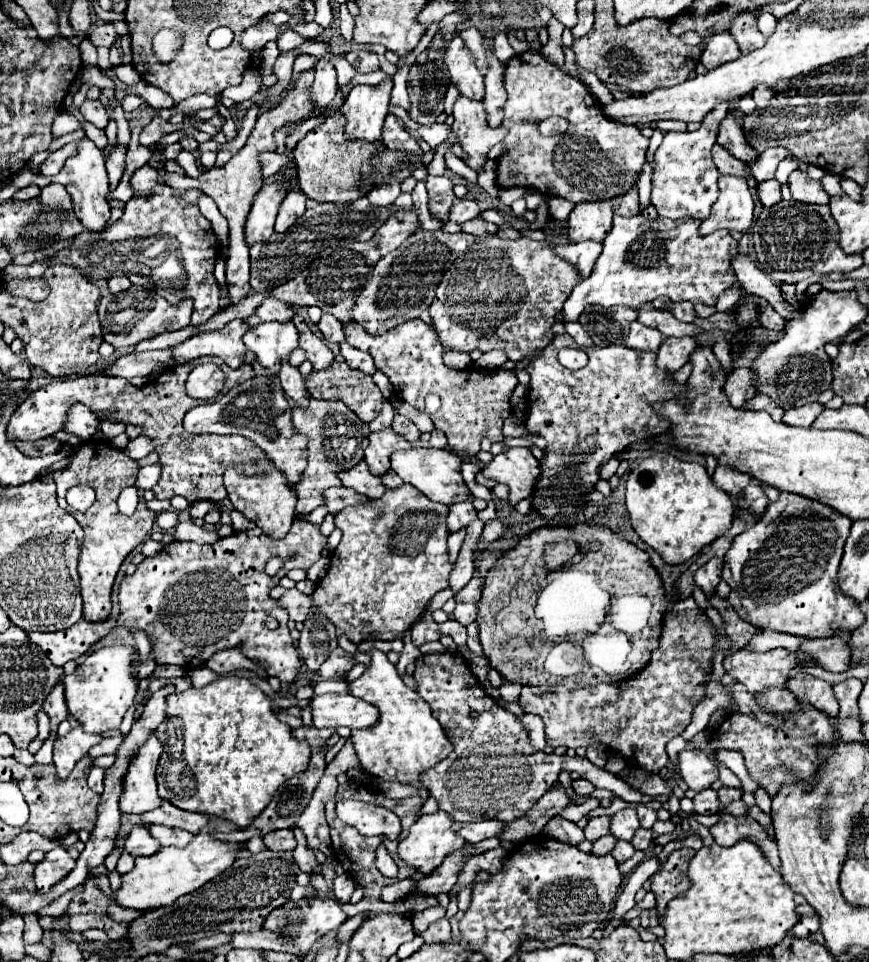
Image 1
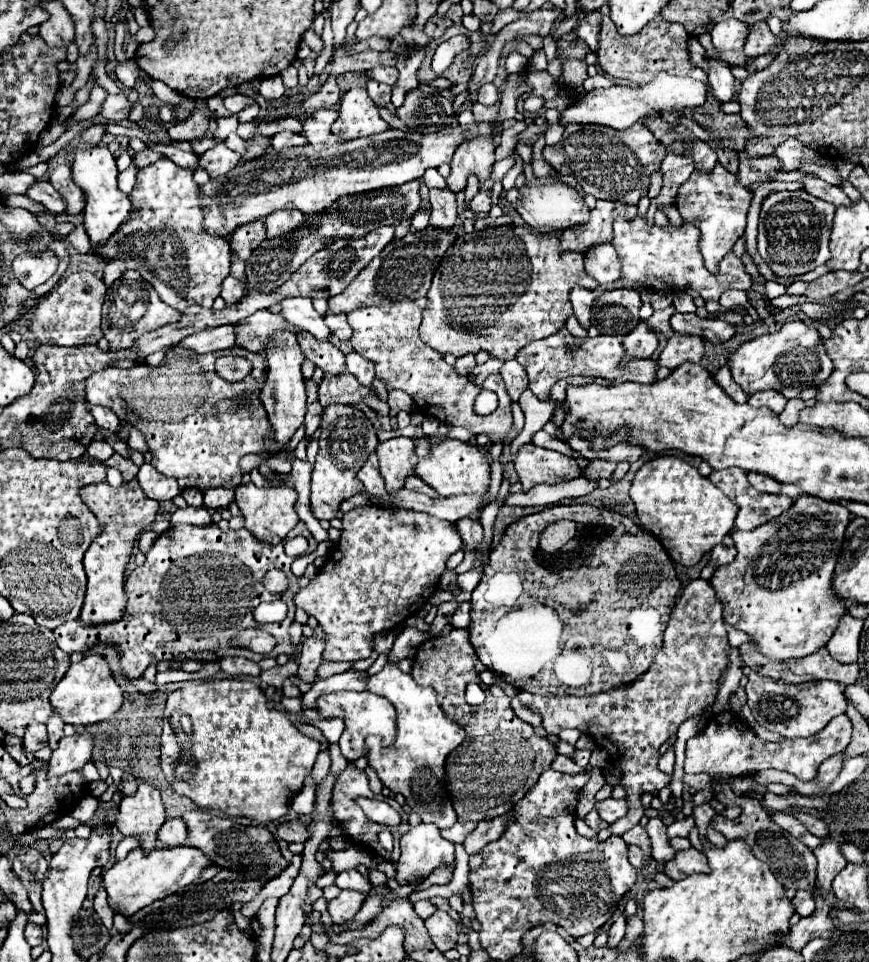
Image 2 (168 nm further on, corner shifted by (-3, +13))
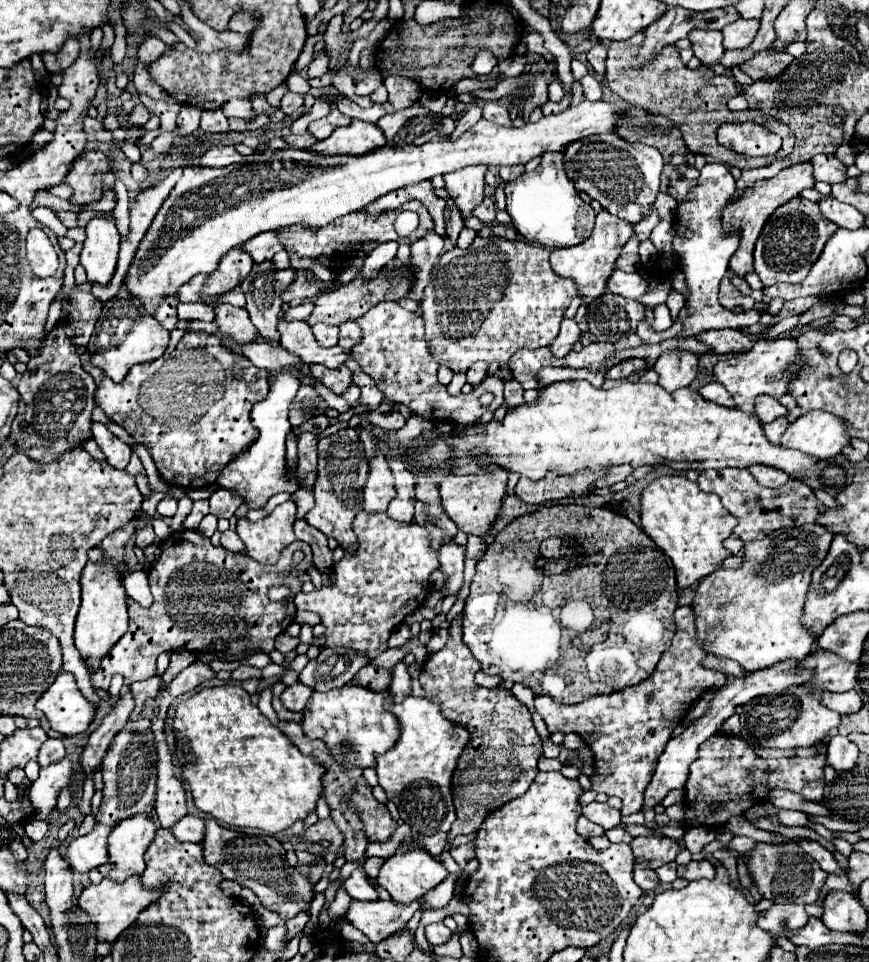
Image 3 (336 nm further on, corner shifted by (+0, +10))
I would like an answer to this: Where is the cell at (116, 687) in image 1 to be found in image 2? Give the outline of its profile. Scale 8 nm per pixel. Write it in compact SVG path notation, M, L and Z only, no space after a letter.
M89 655L81 663L71 663L69 673L65 673L65 677L53 689L49 701L51 701L51 707L61 715L63 723L91 725L113 717L123 703L123 693L121 693L121 687L115 683L107 661L99 655Z

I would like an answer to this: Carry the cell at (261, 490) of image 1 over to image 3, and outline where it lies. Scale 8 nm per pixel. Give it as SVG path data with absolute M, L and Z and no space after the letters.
M286 500L276 506L274 512L258 522L250 522L248 518L238 518L236 532L246 546L246 552L260 564L276 564L284 546L296 540L294 524L296 520L296 504Z

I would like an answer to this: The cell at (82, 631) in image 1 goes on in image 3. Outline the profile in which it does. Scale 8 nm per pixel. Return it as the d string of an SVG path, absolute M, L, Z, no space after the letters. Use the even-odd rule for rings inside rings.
M198 530L172 532L166 540L160 542L160 550L162 550L162 554L158 556L158 560L152 564L152 568L148 572L150 590L152 590L152 596L154 596L152 606L144 608L136 600L128 598L128 614L130 614L128 632L102 658L98 670L88 668L92 684L96 688L100 688L100 690L108 690L108 684L110 684L112 676L116 676L116 674L124 676L126 684L132 684L136 680L146 680L146 678L154 676L156 674L156 658L162 652L188 650L188 652L196 652L196 654L212 652L212 654L218 654L218 656L242 656L244 654L244 658L248 658L252 654L258 654L258 652L270 654L274 650L276 636L282 634L296 616L294 596L302 588L302 582L298 580L298 574L304 572L312 564L312 550L302 540L296 540L296 542L292 542L290 546L286 546L282 550L280 560L274 564L274 570L264 570L264 564L258 564L248 554L236 554L236 552L226 550L224 546L212 546L210 538L202 536L202 532L198 532ZM296 550L304 552L304 560L300 564L296 564L286 576L280 576L284 572L284 568L292 566L292 554ZM272 584L288 584L292 588L290 596L286 600L282 600L282 602L270 602L268 600L268 588ZM240 620L244 620L244 630L246 630L242 640L238 640L234 636L234 628L238 626ZM212 636L222 638L224 650L216 650L216 646L212 644Z

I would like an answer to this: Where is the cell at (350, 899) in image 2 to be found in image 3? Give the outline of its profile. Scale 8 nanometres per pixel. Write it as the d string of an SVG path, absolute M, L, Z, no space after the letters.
M352 900L346 910L346 920L366 938L370 938L370 942L378 944L384 938L400 932L418 908L418 900L400 906L392 900Z

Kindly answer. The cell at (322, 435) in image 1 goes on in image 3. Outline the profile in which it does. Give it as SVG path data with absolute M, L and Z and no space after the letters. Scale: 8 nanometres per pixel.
M338 430L318 442L318 476L314 482L314 508L306 514L306 522L326 536L336 538L346 550L354 550L356 536L352 532L352 520L362 510L362 488L368 476L368 460L364 444L358 440L356 430Z

